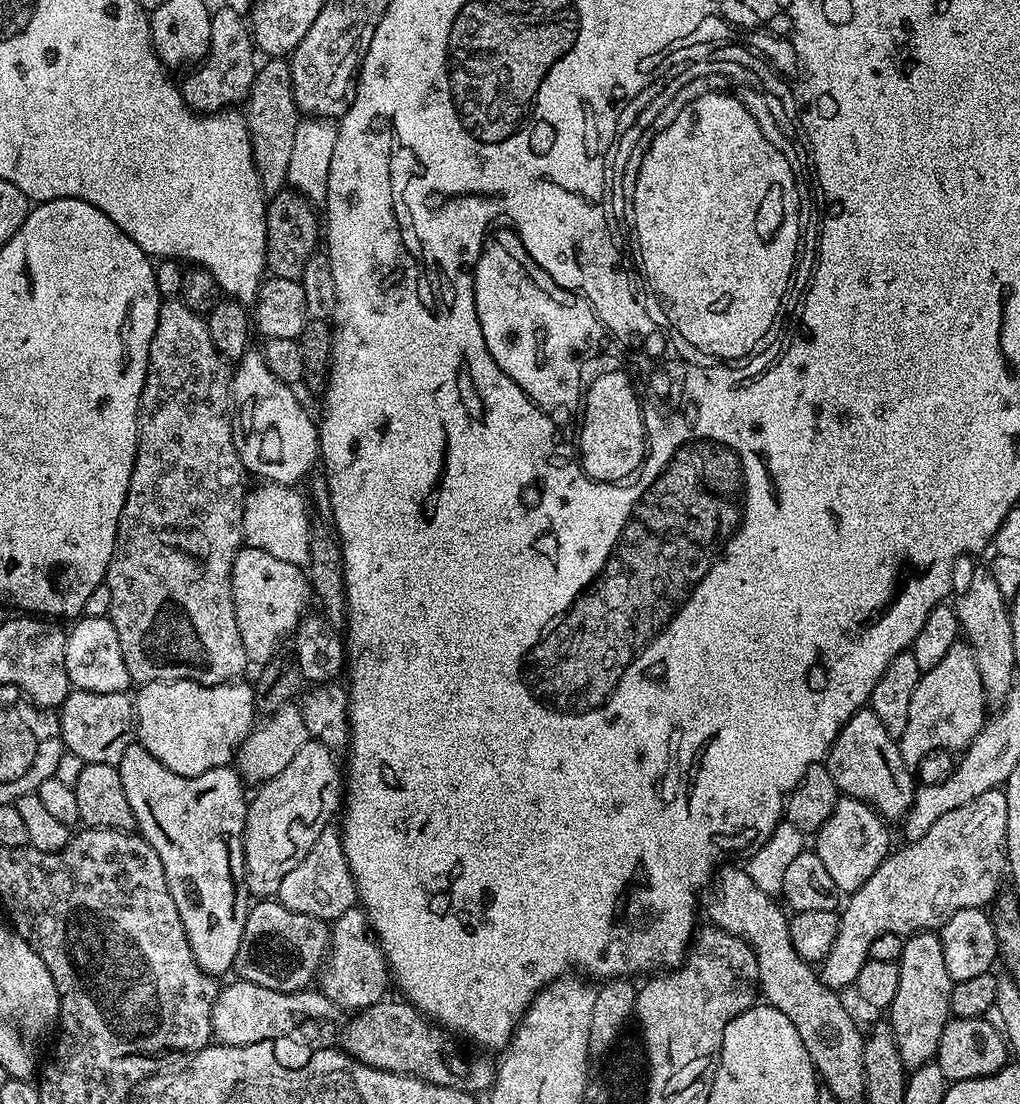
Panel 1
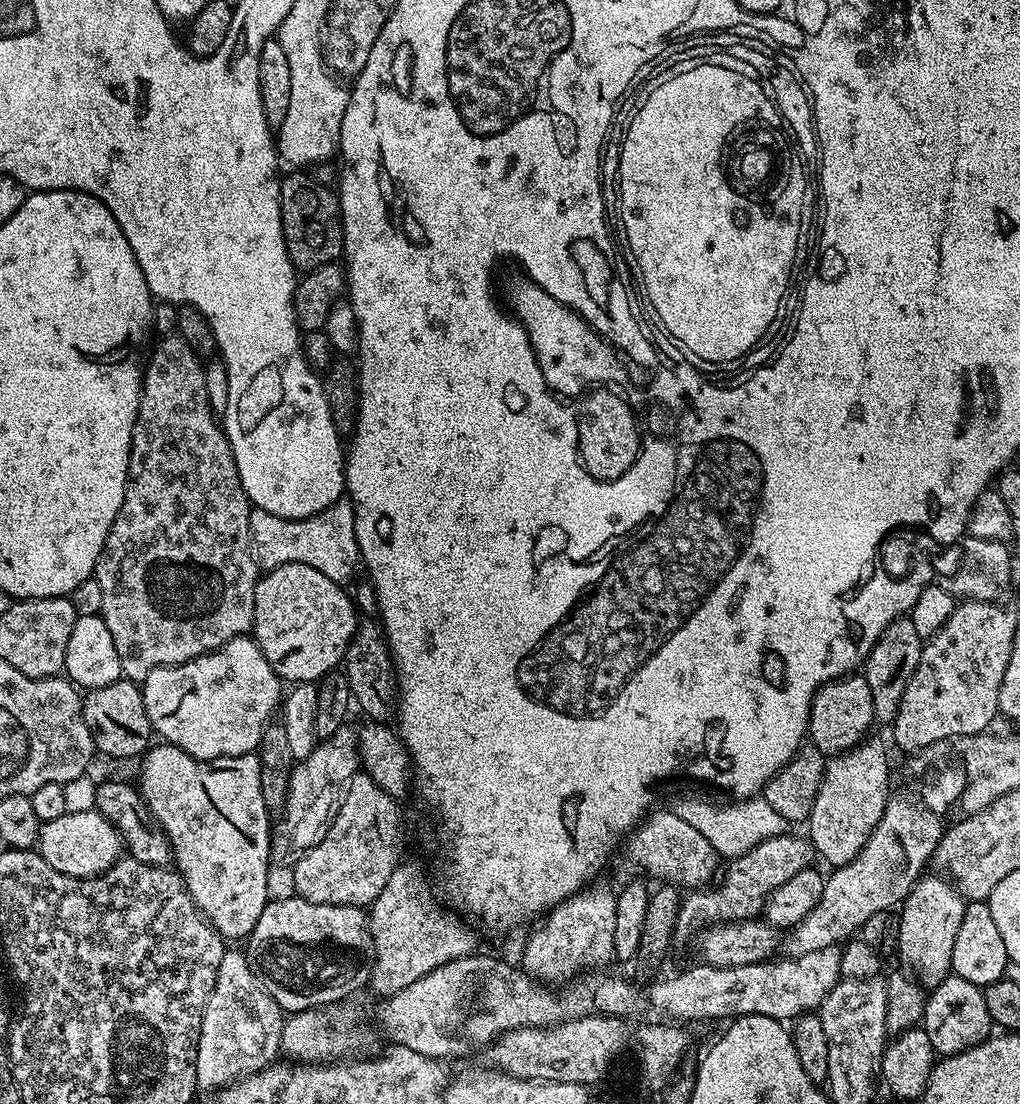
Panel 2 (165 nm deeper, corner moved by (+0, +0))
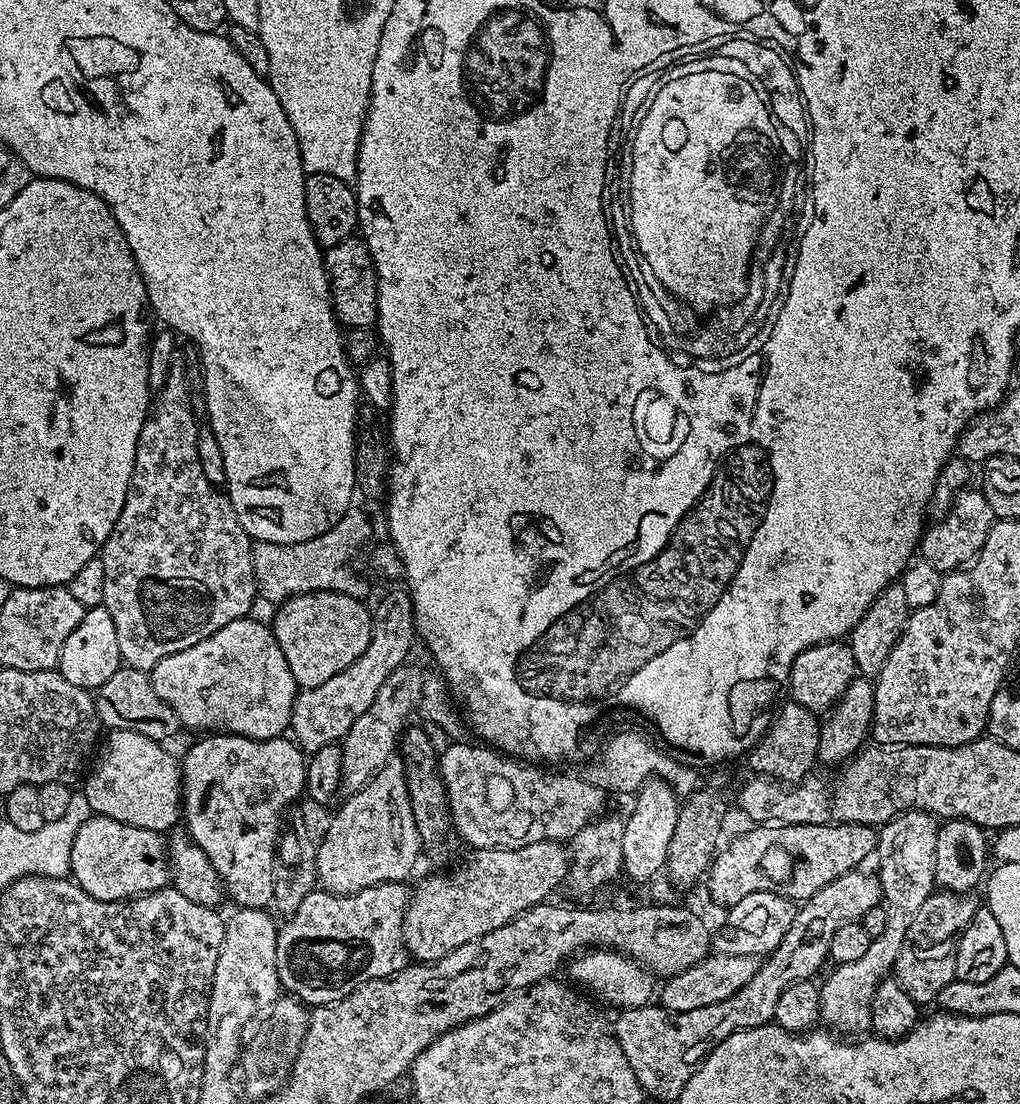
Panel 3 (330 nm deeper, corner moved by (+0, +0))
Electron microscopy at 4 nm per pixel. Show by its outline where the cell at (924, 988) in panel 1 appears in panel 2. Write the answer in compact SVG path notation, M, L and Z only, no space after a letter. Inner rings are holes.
M921 875L908 897L899 905L898 953L905 969L911 972L925 989L937 988L952 972L954 942L962 926L965 899L943 875Z

